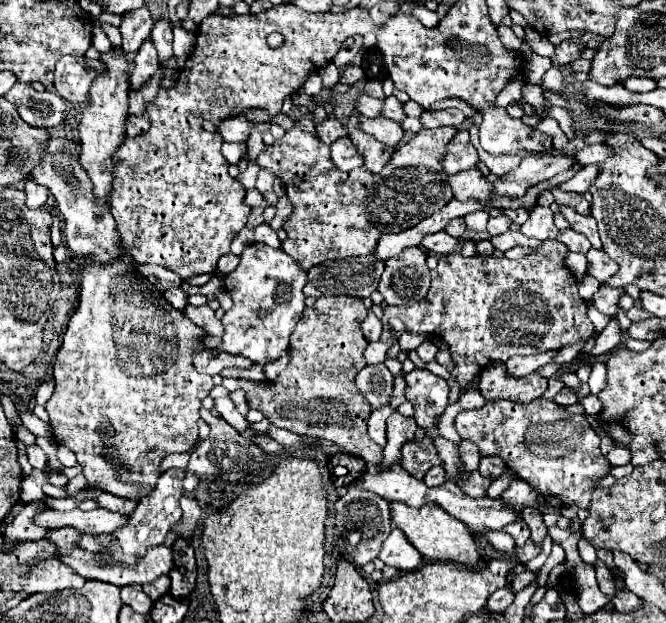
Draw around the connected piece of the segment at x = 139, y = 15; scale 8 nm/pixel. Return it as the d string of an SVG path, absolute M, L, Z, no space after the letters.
M139 8L139 10L131 10L127 14L121 16L121 36L123 36L123 52L131 54L137 52L139 46L143 44L143 40L151 34L153 30L153 18L149 14L147 8Z

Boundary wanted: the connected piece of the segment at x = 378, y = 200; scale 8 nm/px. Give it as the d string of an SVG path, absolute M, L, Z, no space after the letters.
M311 118L297 120L295 126L287 130L281 140L277 140L271 146L265 146L257 158L257 164L261 168L271 170L285 182L287 198L293 204L293 212L283 226L287 238L282 241L282 250L285 250L293 260L297 260L299 266L307 272L311 266L321 264L325 260L371 254L379 236L383 234L383 226L385 232L401 232L419 224L419 220L435 214L453 198L451 188L447 184L447 174L441 168L441 156L449 140L455 136L455 132L457 128L453 126L435 130L421 128L405 146L395 148L391 162L387 164L387 168L383 168L383 172L371 174L363 166L351 172L341 172L339 168L335 168L335 164L331 164L327 144L315 140L315 122Z

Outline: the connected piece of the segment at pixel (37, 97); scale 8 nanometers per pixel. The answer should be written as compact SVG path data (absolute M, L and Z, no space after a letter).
M17 82L5 98L15 104L19 116L31 124L31 126L41 126L41 128L53 128L57 126L67 110L65 100L55 94L55 92L37 92L31 84Z

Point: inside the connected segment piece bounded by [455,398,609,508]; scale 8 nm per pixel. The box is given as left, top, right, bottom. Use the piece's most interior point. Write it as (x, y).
(558, 453)

